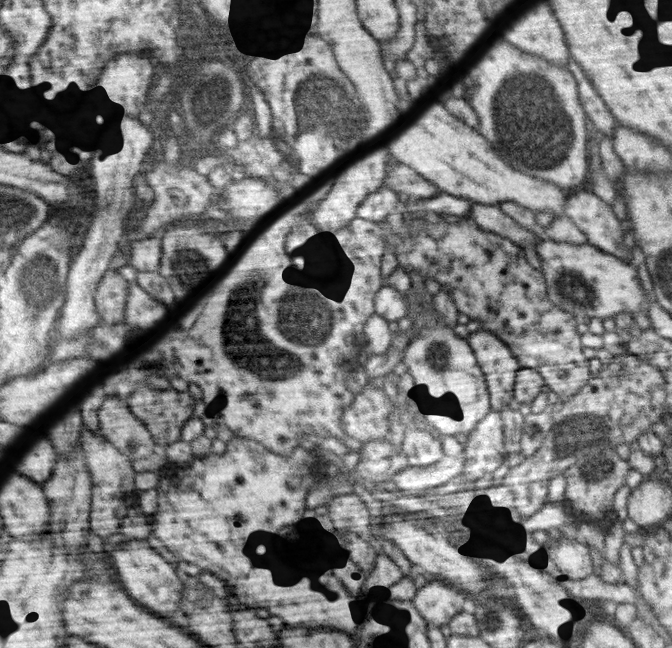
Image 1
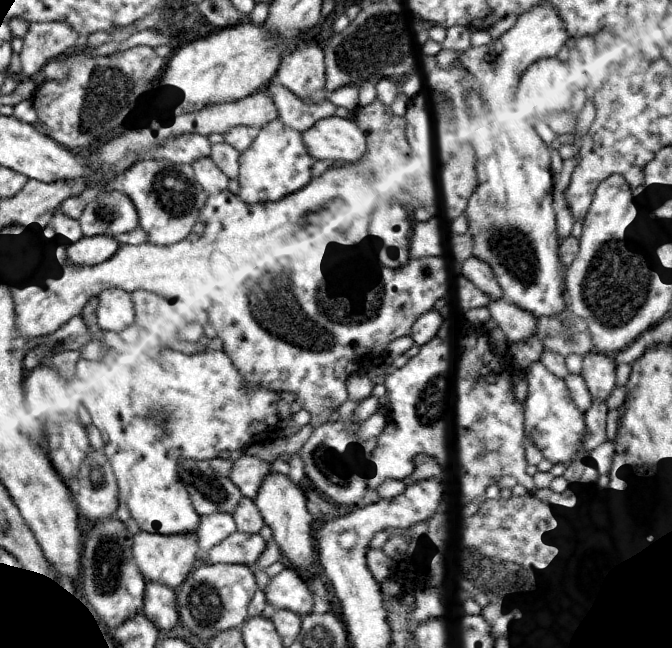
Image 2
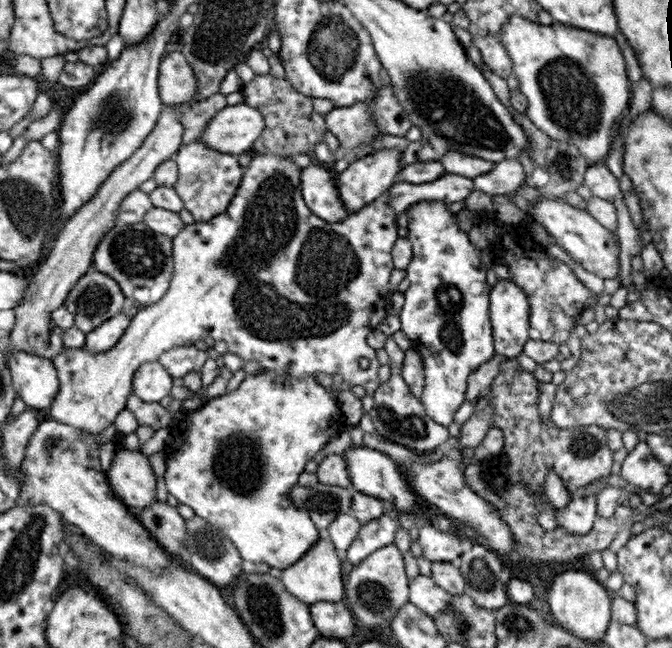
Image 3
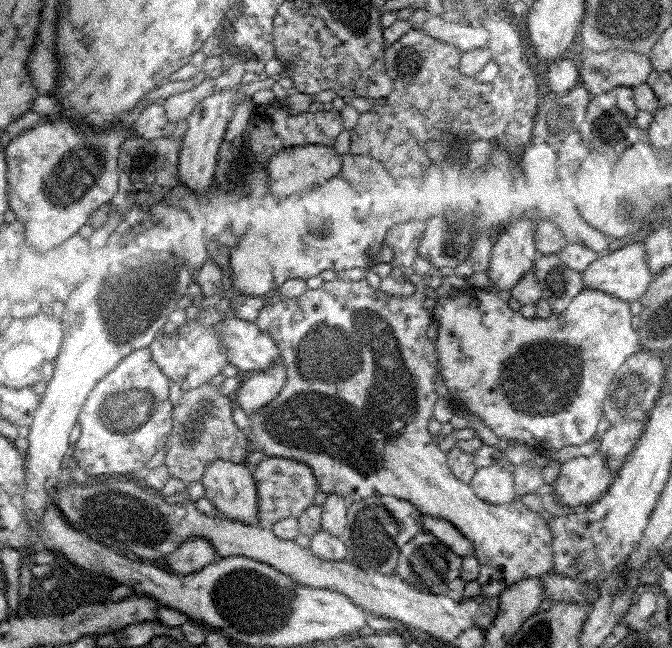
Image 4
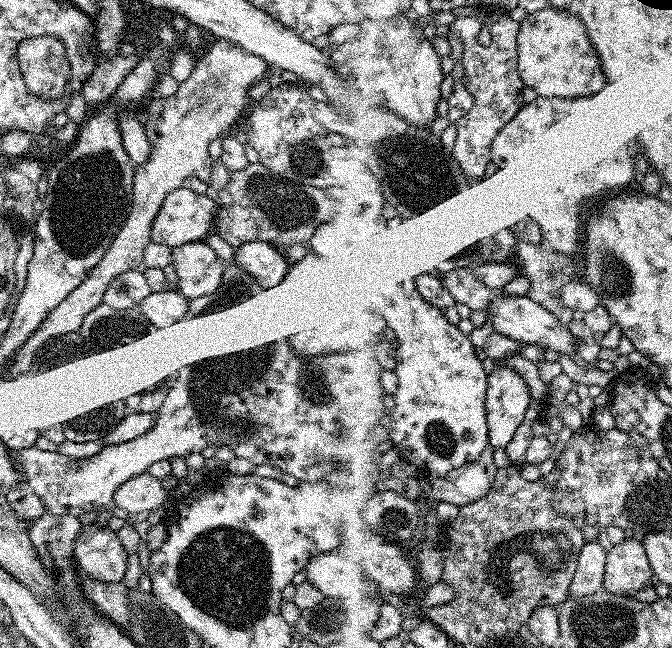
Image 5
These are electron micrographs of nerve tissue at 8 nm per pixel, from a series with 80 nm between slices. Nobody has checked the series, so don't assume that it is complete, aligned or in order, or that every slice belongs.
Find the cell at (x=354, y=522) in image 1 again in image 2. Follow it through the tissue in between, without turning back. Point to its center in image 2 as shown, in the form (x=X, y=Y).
(x=247, y=473)

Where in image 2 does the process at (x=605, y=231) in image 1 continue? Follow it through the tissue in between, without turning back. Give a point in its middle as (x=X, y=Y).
(x=598, y=372)

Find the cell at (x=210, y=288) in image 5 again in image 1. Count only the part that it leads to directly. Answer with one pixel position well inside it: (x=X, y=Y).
(x=195, y=263)

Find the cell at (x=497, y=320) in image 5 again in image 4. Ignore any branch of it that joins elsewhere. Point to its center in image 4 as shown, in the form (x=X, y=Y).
(x=198, y=155)

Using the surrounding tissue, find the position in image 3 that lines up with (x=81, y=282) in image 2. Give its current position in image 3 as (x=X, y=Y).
(x=108, y=376)

